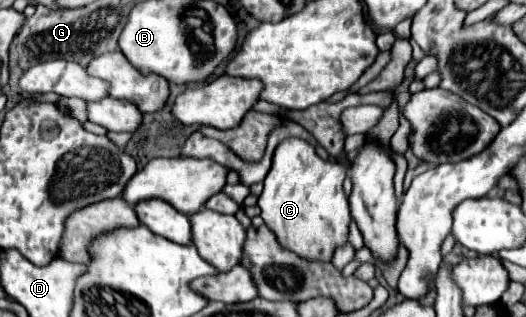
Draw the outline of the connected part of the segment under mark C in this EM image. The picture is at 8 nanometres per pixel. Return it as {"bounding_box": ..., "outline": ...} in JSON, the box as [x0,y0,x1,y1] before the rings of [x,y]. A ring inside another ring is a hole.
{"bounding_box":[258,138,352,262],"outline":[[[288,138],[276,148],[258,206],[262,220],[282,248],[312,262],[330,262],[334,250],[348,242],[352,216],[348,196],[342,190],[344,178],[346,168],[340,162],[322,160],[314,148],[300,138]]]}

